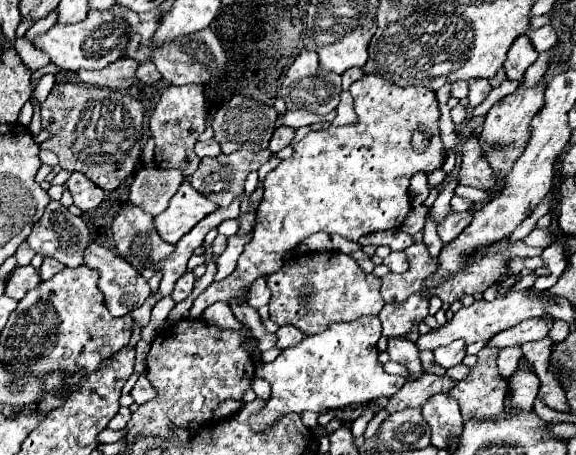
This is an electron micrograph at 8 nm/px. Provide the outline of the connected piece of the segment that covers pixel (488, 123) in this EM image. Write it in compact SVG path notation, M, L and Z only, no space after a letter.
M543 80L533 88L525 86L525 82L521 82L517 92L513 92L511 96L505 96L501 102L497 102L489 110L489 114L483 122L481 138L483 138L485 156L489 158L489 164L495 168L497 180L503 180L507 176L507 172L511 170L511 166L515 164L515 160L523 154L523 150L529 142L529 136L531 136L531 118L543 108L545 88L547 88L547 84Z

